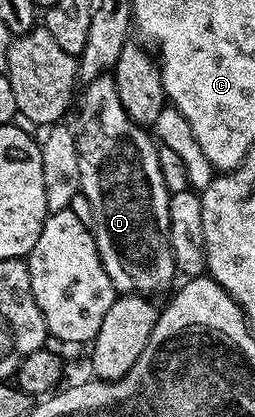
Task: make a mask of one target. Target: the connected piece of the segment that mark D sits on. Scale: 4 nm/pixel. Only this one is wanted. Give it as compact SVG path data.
M110 74L98 75L97 78L90 80L86 84L86 87L87 89L84 93L82 90L77 103L77 111L79 107L79 127L76 126L74 128L74 135L77 153L80 155L80 192L85 197L89 197L89 205L93 205L93 217L95 218L93 234L95 244L99 250L99 256L101 257L101 265L105 265L105 273L109 273L109 281L115 286L116 292L124 295L145 295L148 297L155 297L158 291L168 290L167 292L170 292L172 290L171 282L177 279L175 258L173 257L173 249L169 241L169 201L172 194L167 190L165 177L161 173L159 147L148 128L140 127L139 124L131 120L129 113L125 109L125 105L121 105L121 97L117 97L117 85Z

